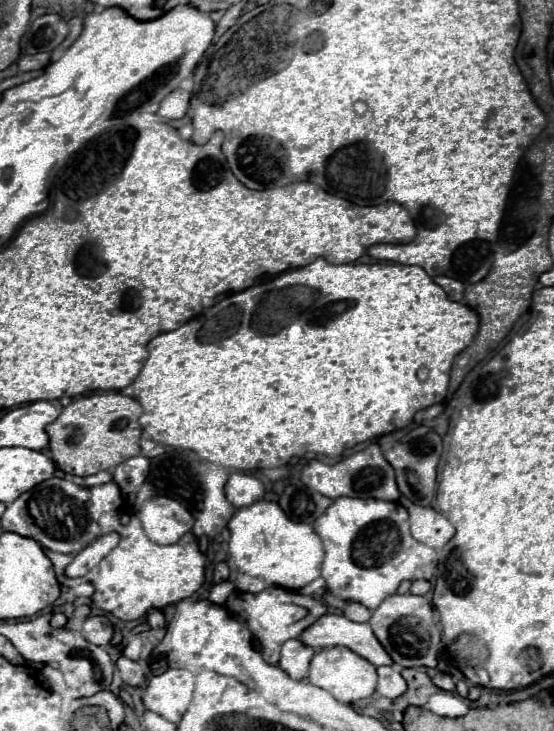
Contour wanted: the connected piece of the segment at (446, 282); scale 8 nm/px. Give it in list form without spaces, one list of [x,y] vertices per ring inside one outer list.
[[[435,277],[433,279],[437,285],[441,285],[443,287],[443,291],[449,295],[449,299],[451,301],[463,301],[463,283],[461,281],[457,281],[457,279],[449,279],[449,277]]]

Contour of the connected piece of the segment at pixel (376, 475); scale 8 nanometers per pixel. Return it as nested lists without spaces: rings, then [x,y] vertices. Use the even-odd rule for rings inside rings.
[[[377,443],[367,445],[365,449],[353,453],[351,457],[327,465],[321,461],[309,461],[303,467],[301,481],[309,487],[315,489],[317,493],[329,497],[329,499],[339,499],[339,497],[375,497],[383,501],[397,501],[401,497],[397,485],[395,485],[395,473],[391,465],[385,461],[381,449]]]

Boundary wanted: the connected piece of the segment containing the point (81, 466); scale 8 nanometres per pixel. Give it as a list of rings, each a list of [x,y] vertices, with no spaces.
[[[95,393],[75,399],[51,425],[47,425],[53,461],[65,473],[79,477],[115,469],[119,463],[141,453],[141,413],[143,407],[139,401],[121,393]]]

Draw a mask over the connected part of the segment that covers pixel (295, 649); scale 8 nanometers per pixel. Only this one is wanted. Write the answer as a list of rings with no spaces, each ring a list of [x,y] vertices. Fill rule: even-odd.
[[[289,639],[281,647],[281,659],[279,667],[291,677],[291,679],[305,679],[309,673],[309,661],[313,657],[313,649],[299,643],[299,639]]]

